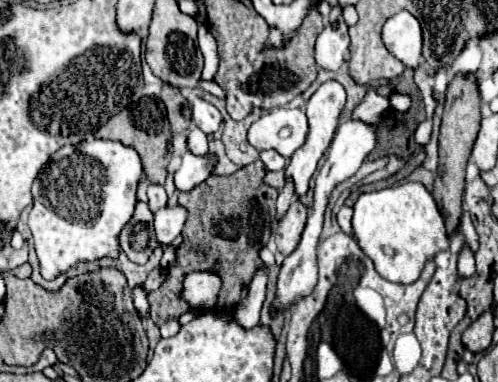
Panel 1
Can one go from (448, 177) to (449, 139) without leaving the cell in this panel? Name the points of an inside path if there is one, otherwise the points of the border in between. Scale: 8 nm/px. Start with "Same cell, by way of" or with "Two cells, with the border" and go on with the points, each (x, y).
Same cell, by way of (455, 158)

